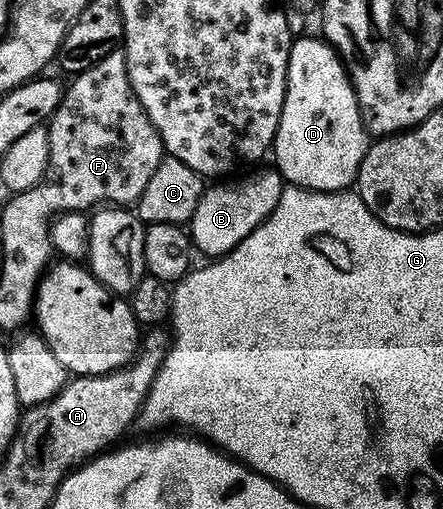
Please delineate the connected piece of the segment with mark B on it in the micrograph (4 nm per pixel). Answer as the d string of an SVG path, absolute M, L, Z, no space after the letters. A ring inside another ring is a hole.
M255 168L246 177L214 183L211 188L209 186L203 190L200 203L193 212L193 219L188 223L188 231L193 246L208 255L207 258L217 259L226 254L275 209L286 183L278 170L269 168Z

